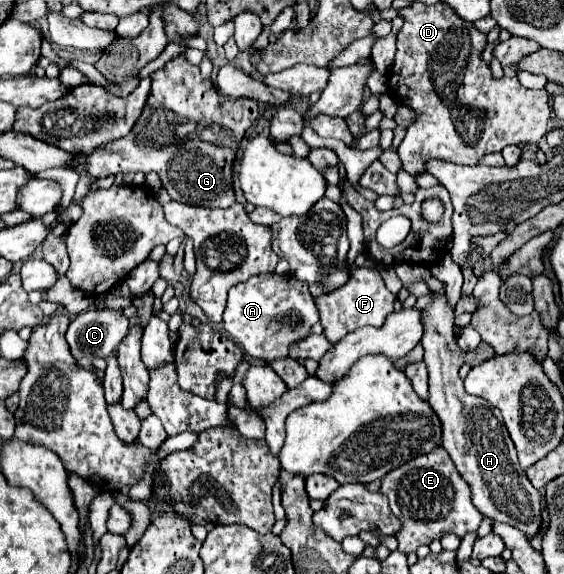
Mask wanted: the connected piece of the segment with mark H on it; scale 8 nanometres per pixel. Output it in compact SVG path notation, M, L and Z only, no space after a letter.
M440 293L424 309L424 363L430 373L430 397L428 403L442 421L442 447L452 457L460 475L468 481L472 489L472 501L482 515L494 521L508 523L524 531L530 539L536 535L542 523L542 495L532 487L524 469L518 465L514 443L504 427L500 409L492 407L486 399L474 397L464 391L458 369L465 363L472 367L480 365L494 356L493 349L484 342L473 352L460 351L454 339L454 313Z

